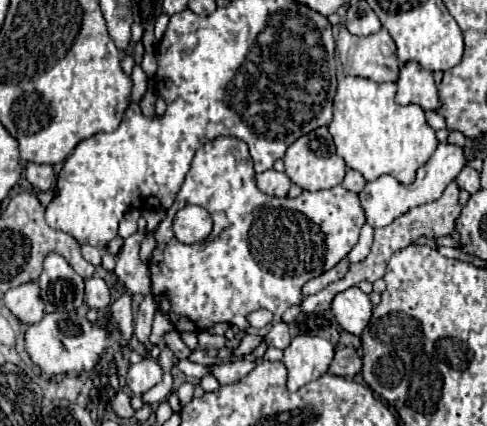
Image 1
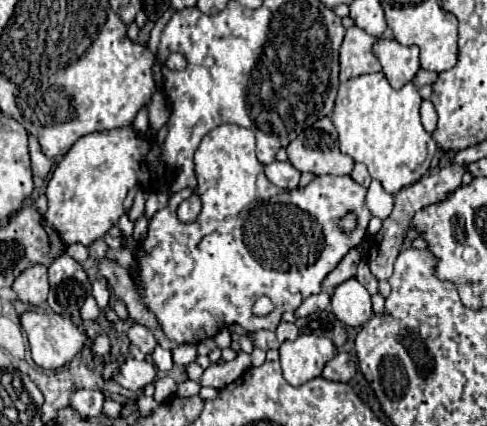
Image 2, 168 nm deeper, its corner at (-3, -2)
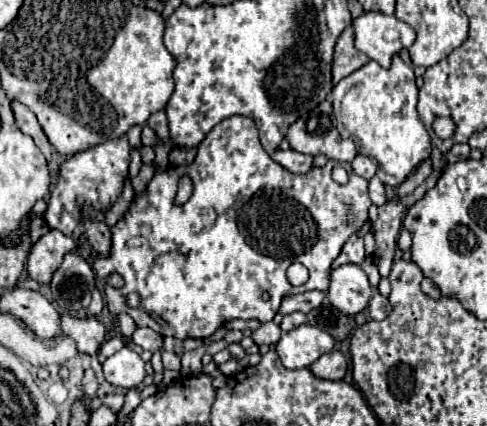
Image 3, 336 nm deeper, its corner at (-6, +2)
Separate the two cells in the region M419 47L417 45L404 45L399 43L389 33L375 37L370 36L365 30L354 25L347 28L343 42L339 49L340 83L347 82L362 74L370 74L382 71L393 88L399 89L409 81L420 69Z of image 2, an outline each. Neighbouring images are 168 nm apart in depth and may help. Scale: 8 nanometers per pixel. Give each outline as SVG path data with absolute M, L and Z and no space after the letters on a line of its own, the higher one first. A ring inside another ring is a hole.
M356 25L347 28L339 49L340 83L362 74L382 71L372 52L374 39Z
M389 33L376 36L372 52L393 88L399 89L407 82L413 81L420 69L419 47L399 43Z

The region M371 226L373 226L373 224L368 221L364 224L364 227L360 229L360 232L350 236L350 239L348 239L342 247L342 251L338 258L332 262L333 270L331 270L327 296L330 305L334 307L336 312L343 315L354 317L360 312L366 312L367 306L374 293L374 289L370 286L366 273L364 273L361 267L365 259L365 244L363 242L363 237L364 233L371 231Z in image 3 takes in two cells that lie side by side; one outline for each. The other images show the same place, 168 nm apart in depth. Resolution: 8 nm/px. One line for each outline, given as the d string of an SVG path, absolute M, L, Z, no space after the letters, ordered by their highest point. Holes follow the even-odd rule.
M368 221L364 224L364 227L360 229L360 232L350 236L350 239L346 241L342 247L340 255L334 262L332 262L332 268L344 266L344 264L356 264L362 265L365 259L365 244L363 242L364 233L371 231L373 224Z
M344 264L331 270L327 296L336 312L352 317L366 312L373 293L361 265Z

